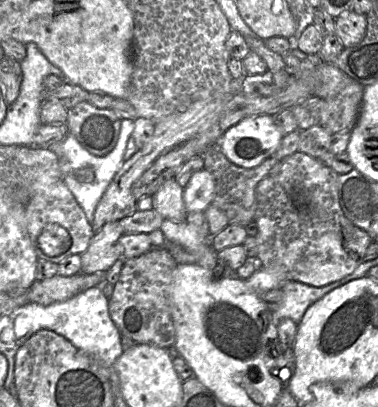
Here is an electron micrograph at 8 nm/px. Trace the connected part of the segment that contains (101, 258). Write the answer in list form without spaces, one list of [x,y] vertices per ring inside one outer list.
[[[118,221],[106,223],[95,232],[88,248],[81,254],[81,272],[93,274],[107,271],[114,262],[122,258],[120,237],[124,233]]]

